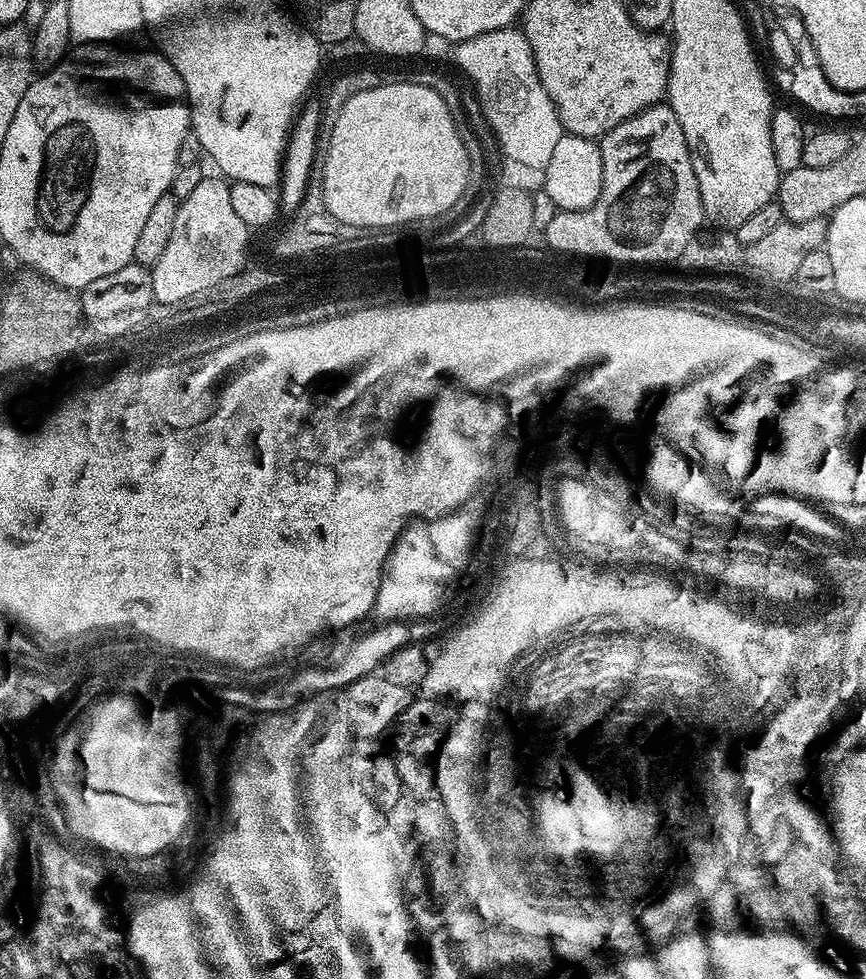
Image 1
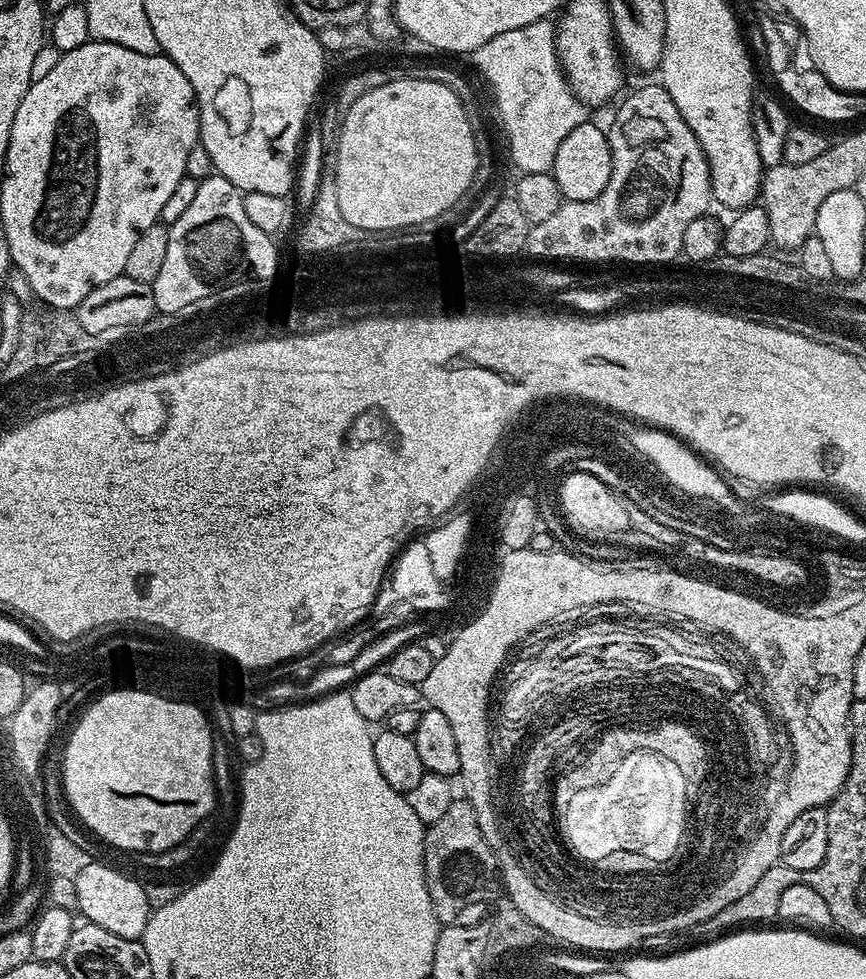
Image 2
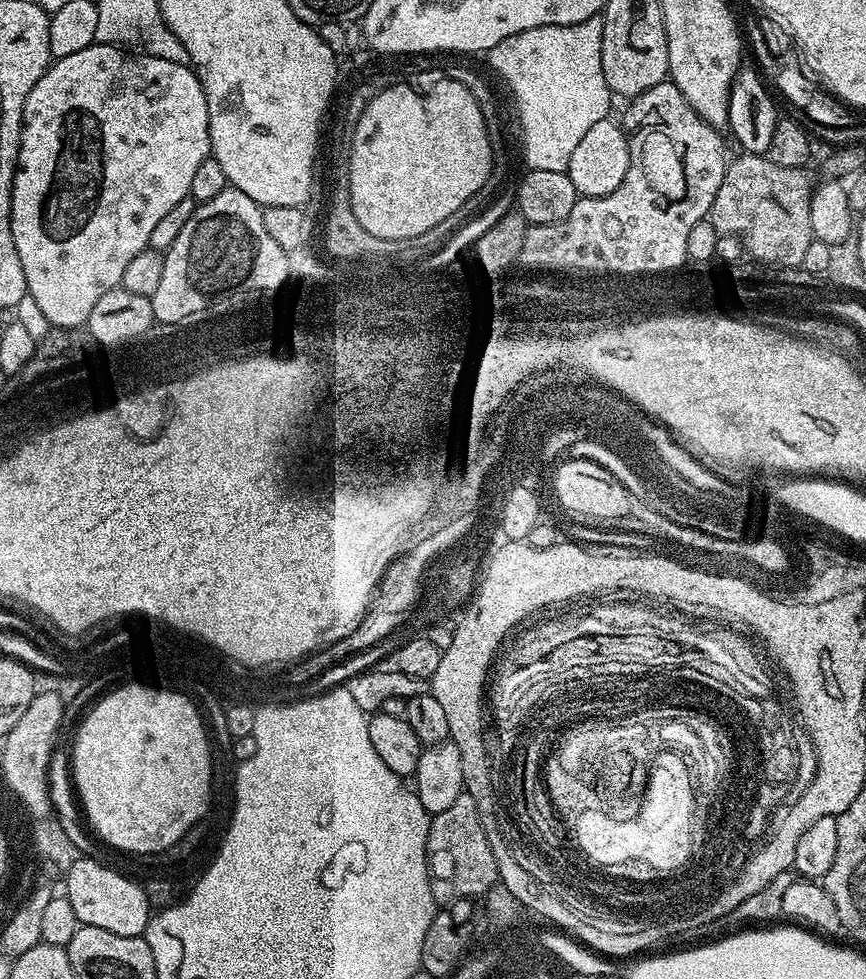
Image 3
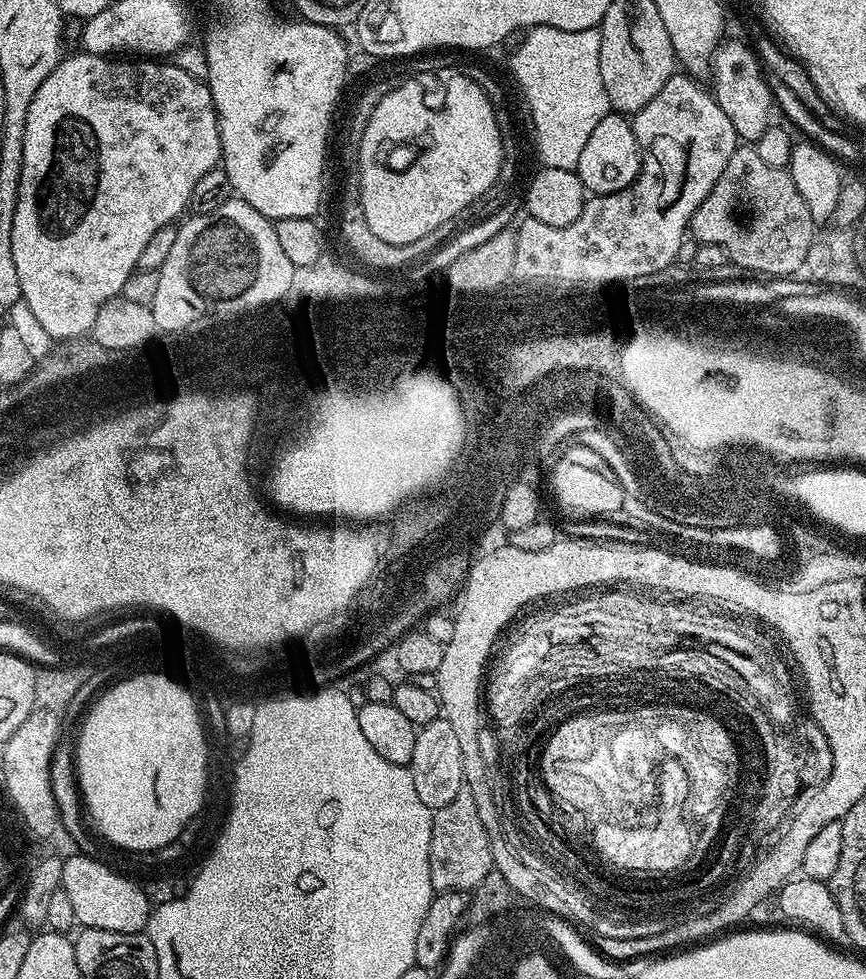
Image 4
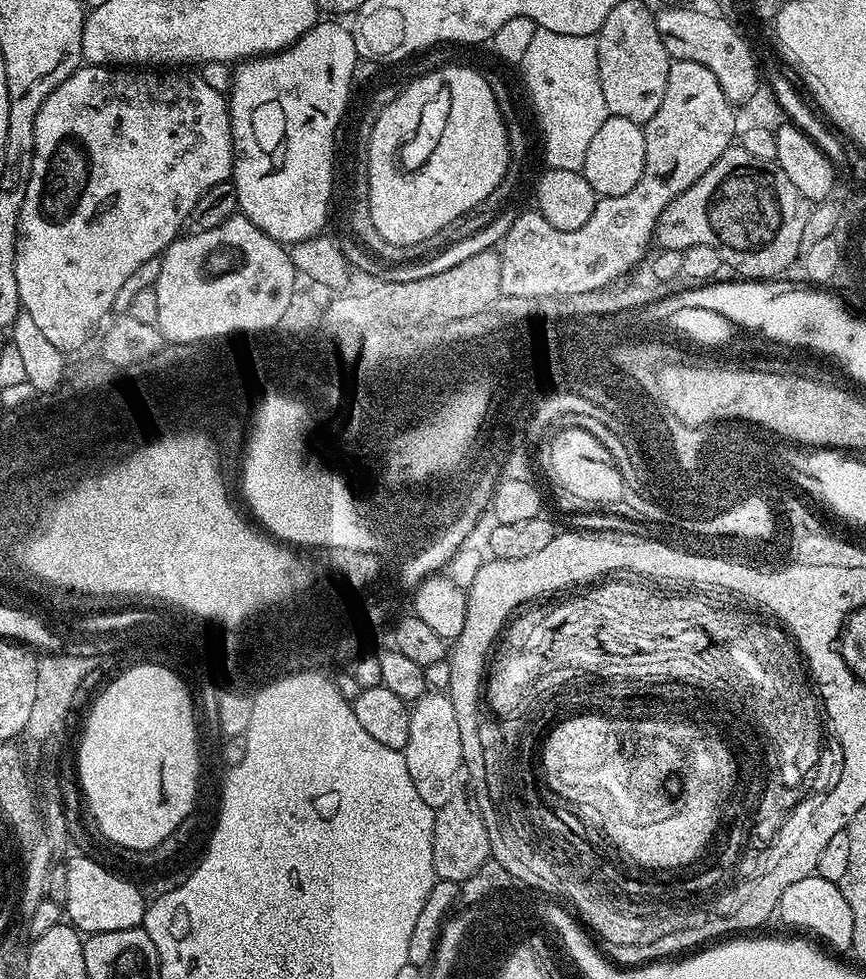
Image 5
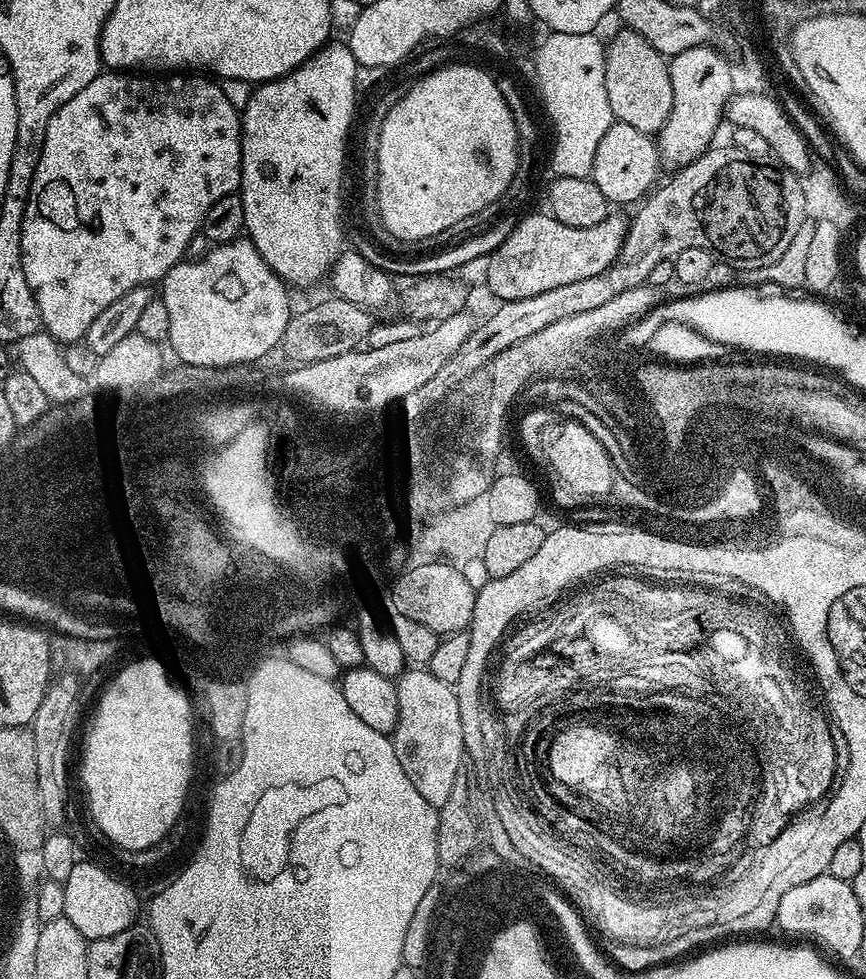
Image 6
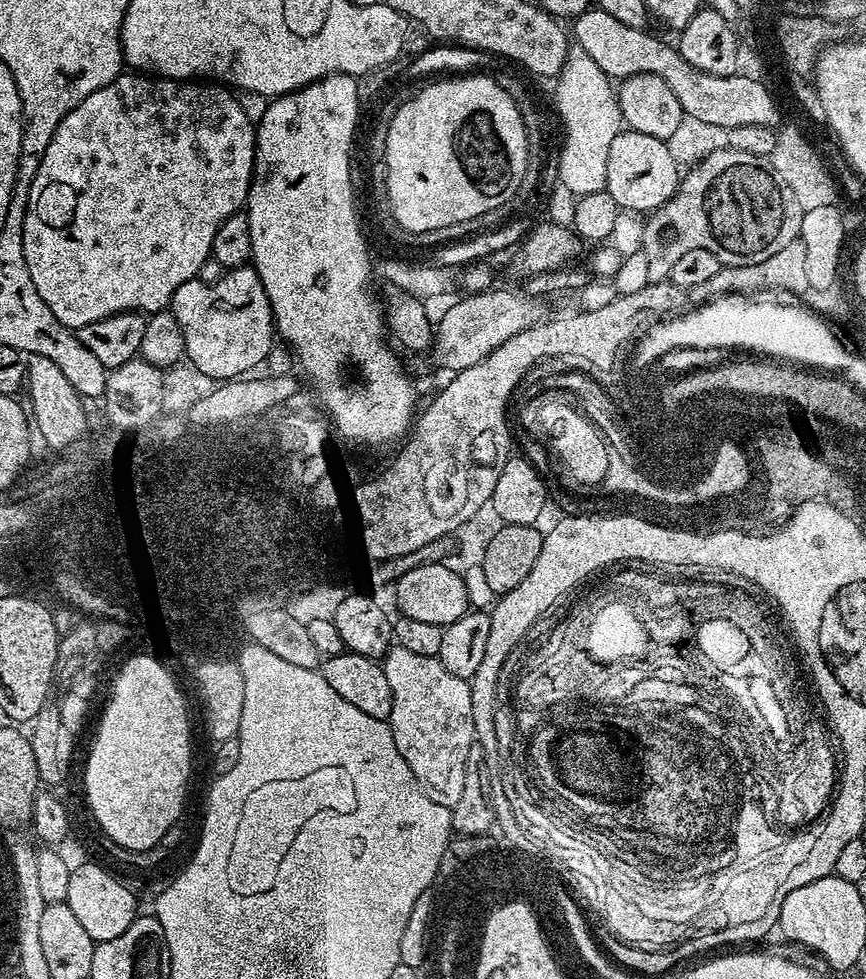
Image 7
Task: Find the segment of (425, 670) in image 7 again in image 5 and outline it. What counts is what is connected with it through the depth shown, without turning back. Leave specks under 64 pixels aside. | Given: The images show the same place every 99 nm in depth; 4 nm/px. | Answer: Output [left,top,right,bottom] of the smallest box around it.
[402,691,464,810]

